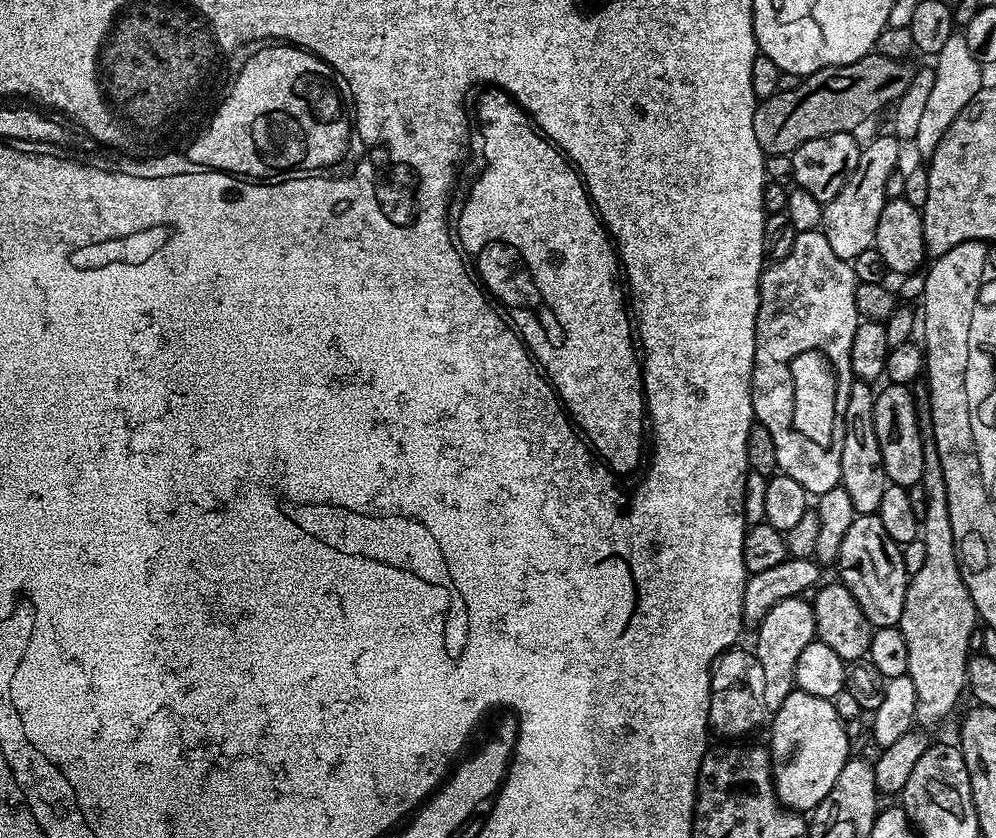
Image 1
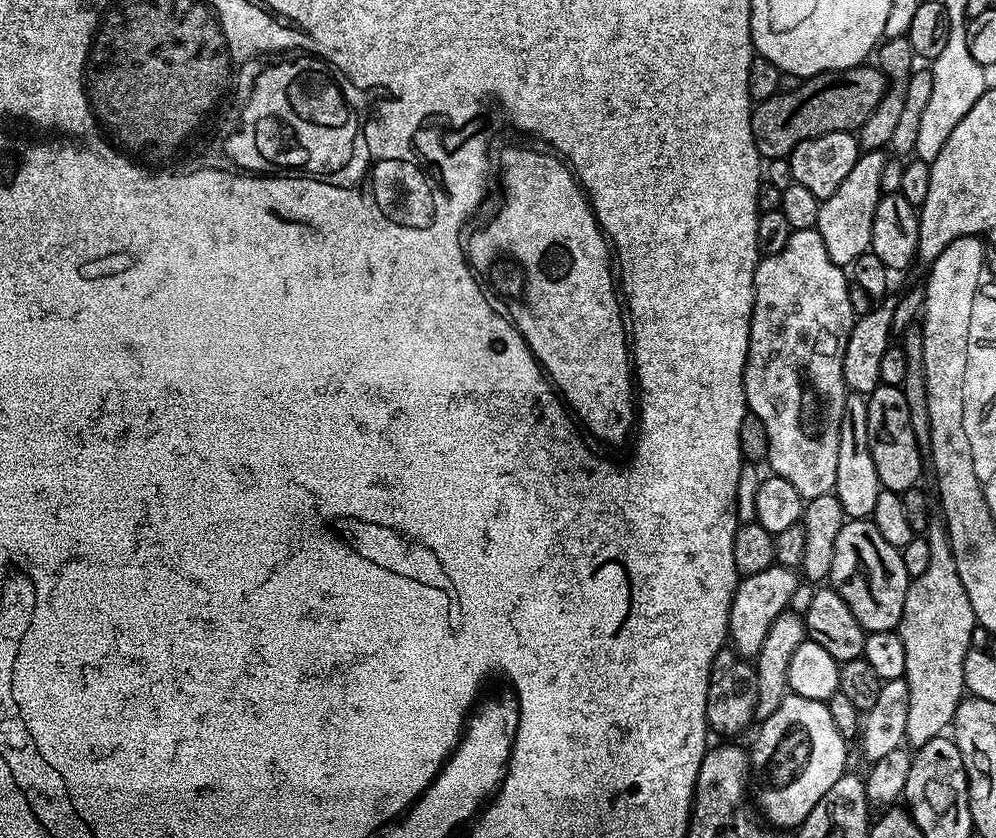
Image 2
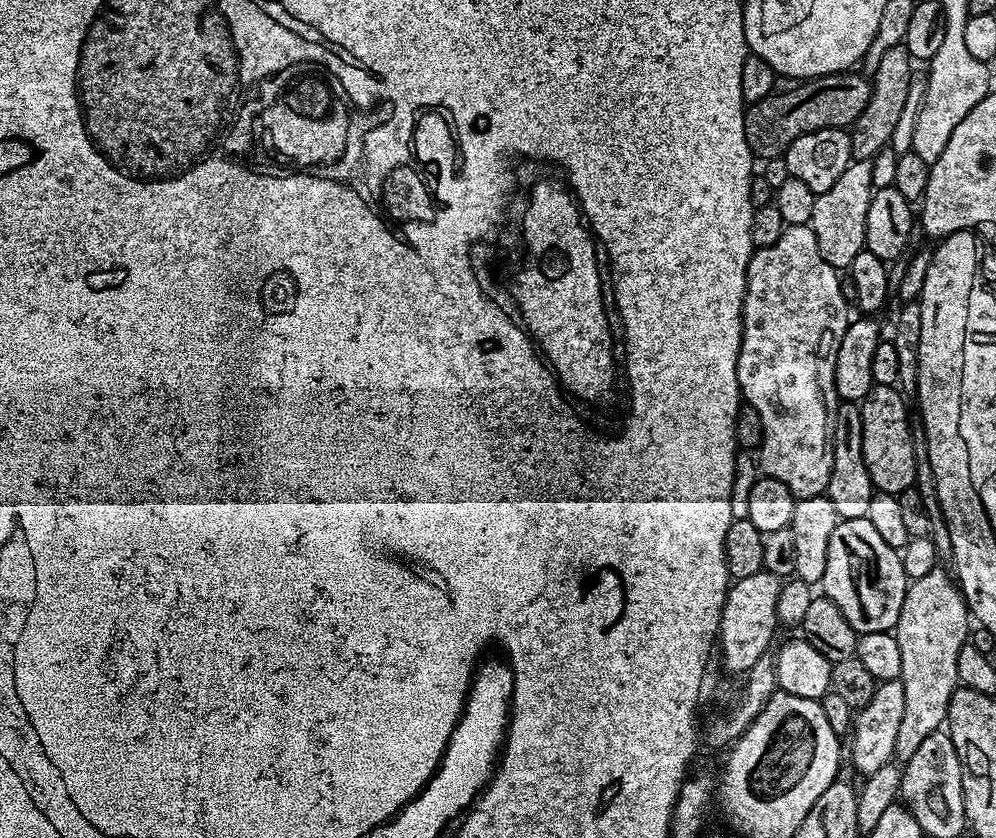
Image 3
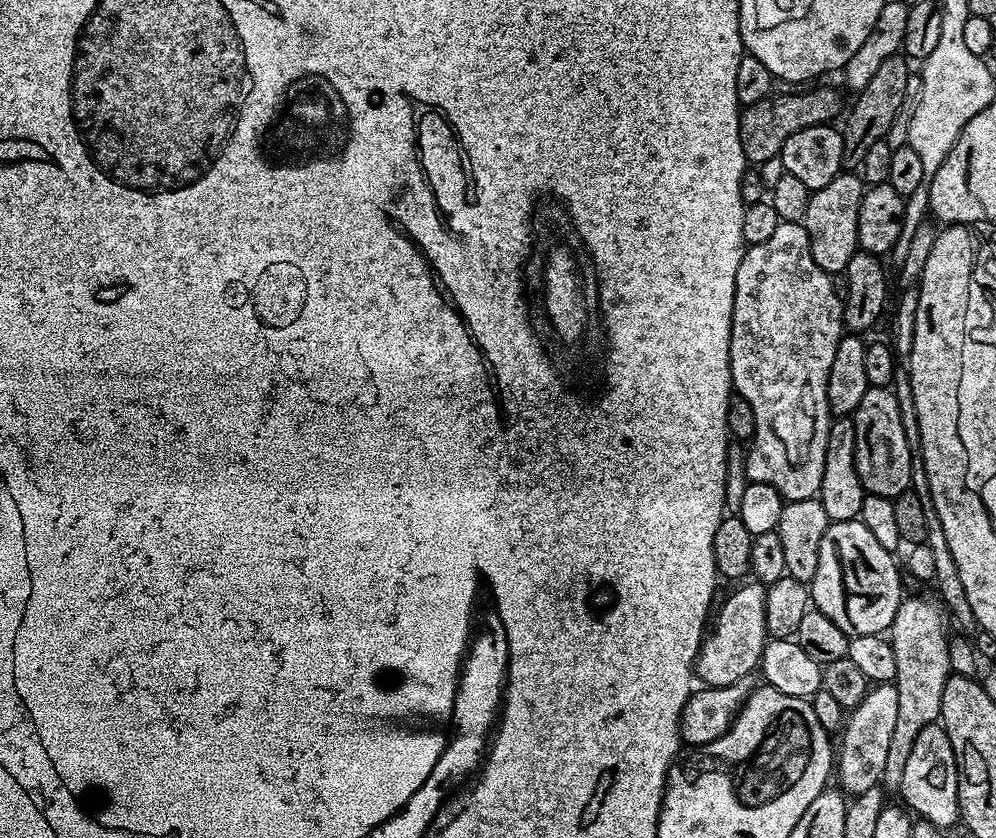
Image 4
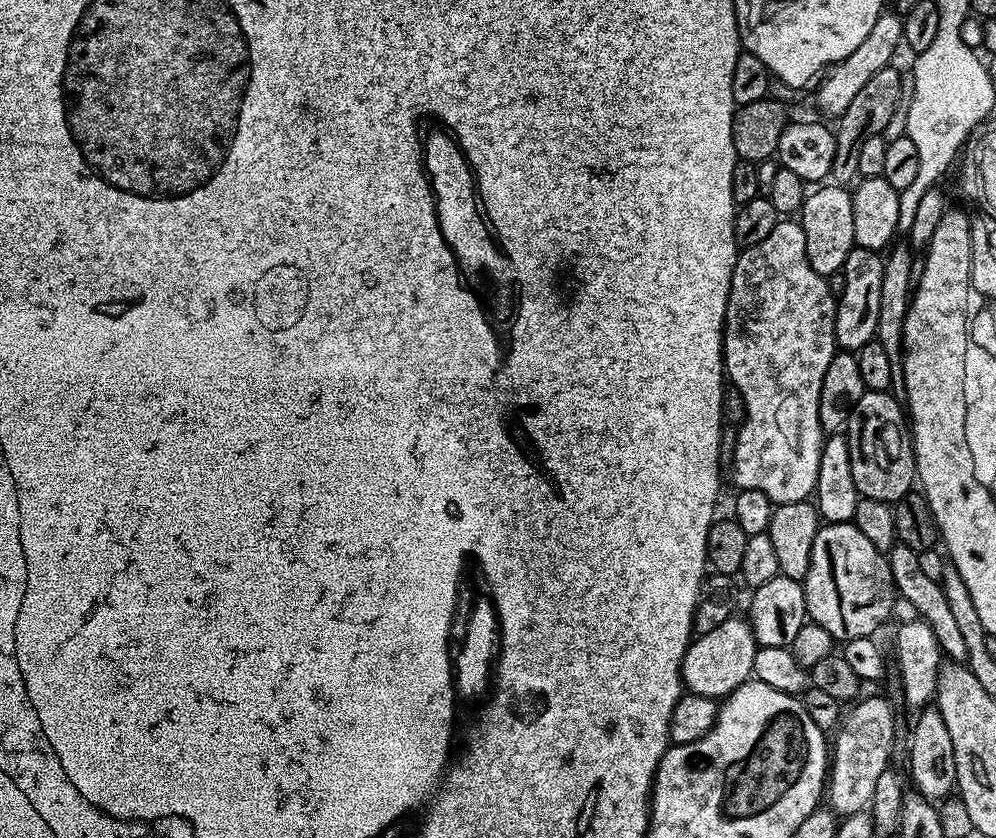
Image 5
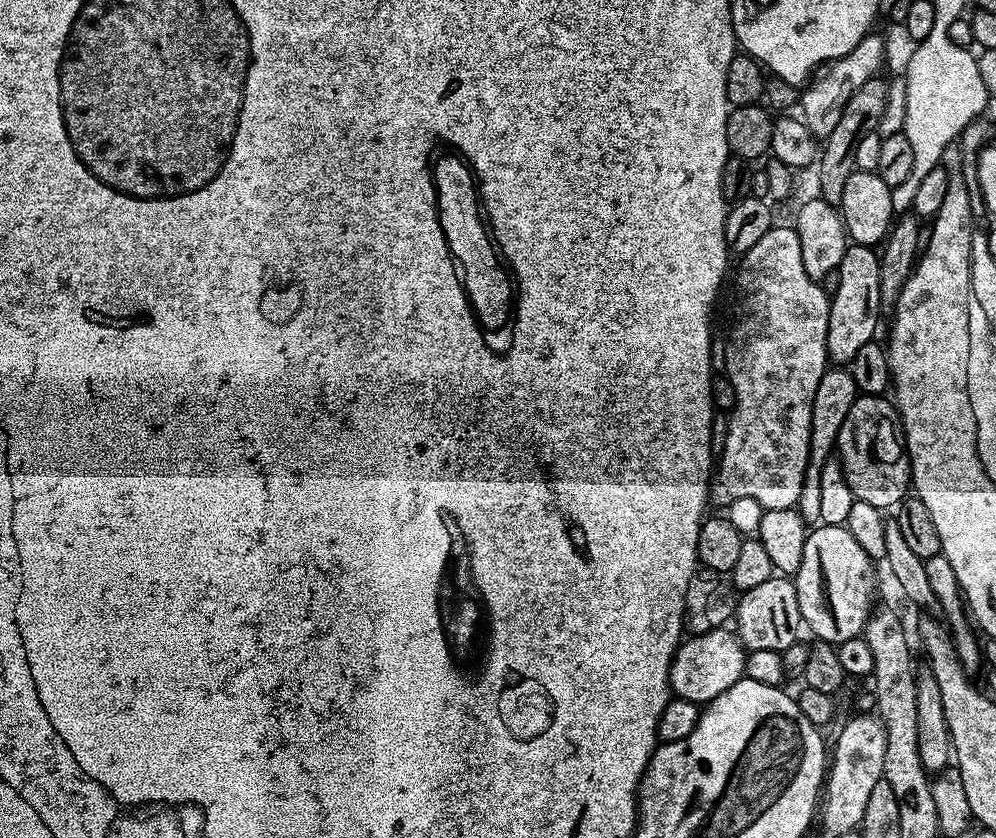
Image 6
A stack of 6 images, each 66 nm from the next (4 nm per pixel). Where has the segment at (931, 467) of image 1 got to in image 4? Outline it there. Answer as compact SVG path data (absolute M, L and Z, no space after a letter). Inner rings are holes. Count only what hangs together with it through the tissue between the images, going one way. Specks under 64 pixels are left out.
M924 596L901 599L898 614L890 629L896 665L894 683L898 690L898 719L894 722L894 735L890 737L890 750L886 750L886 770L882 784L888 790L899 789L902 770L906 770L914 738L918 738L926 726L939 721L942 690L945 689L949 676L953 675L948 649L950 624L945 609L933 600L927 600Z

